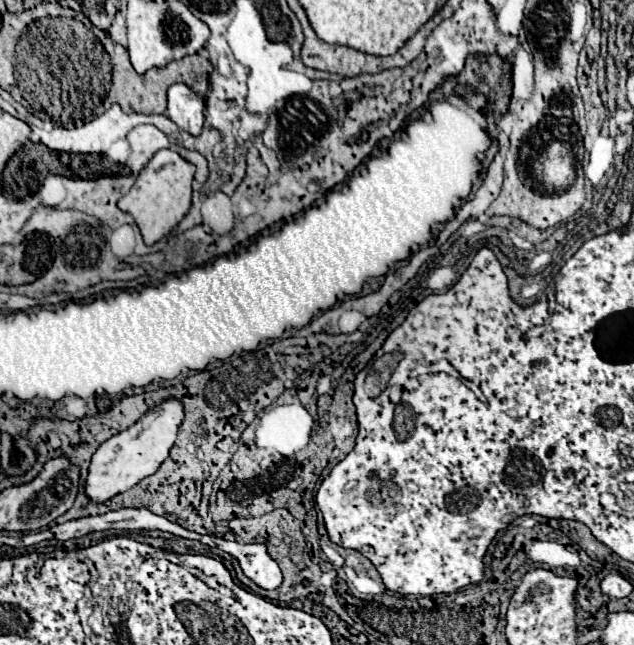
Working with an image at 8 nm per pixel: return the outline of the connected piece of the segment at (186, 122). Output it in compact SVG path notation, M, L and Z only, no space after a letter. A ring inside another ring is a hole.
M183 83L171 85L167 97L169 97L169 107L167 107L169 119L173 119L179 125L179 129L187 131L189 135L199 135L205 121L204 99Z

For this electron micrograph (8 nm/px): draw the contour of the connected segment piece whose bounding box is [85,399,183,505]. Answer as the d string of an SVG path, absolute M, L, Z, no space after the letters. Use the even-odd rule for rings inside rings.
M169 399L169 401L153 407L151 411L147 411L127 431L117 433L111 439L107 439L93 453L89 473L85 479L85 497L91 503L101 505L101 503L109 501L111 497L129 491L145 477L153 475L159 469L159 465L169 457L169 449L173 447L173 443L177 439L181 421L183 421L183 405L177 399Z

